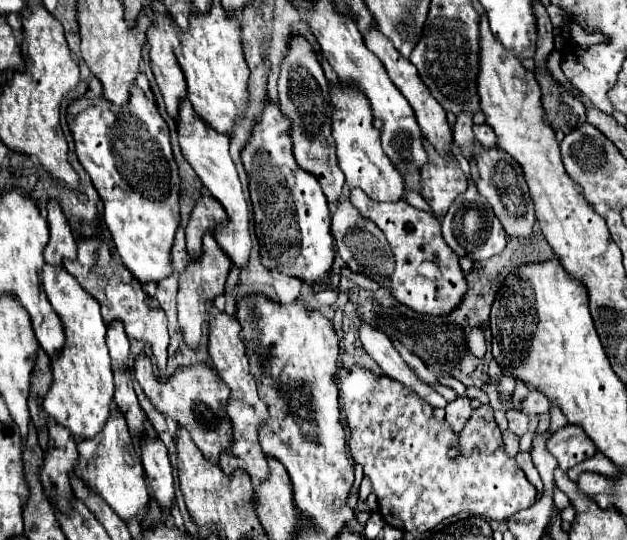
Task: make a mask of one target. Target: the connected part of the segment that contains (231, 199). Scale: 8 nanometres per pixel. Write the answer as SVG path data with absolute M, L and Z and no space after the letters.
M184 99L178 105L178 139L180 139L184 159L192 165L192 169L196 171L196 175L200 177L204 187L226 209L228 223L226 225L216 225L216 231L214 231L216 241L228 253L228 257L232 259L234 265L244 267L246 261L248 261L250 249L252 249L252 241L250 241L250 233L248 233L248 229L250 229L250 207L244 199L236 167L234 167L234 163L230 159L230 153L228 153L228 135L214 131L210 125L204 125L204 121L200 121L200 117L196 117L190 101Z

